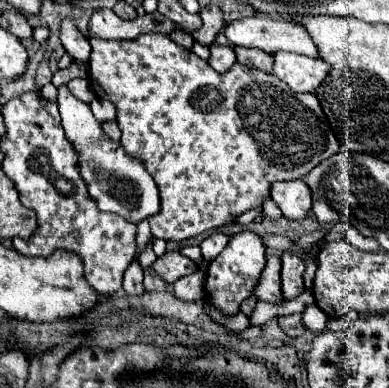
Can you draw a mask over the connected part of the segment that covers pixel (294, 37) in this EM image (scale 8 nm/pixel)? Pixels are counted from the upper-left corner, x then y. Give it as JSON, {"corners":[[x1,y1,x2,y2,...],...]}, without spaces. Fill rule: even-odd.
{"corners":[[246,17,224,27,224,35,232,45,262,49,266,53,290,51,298,55,318,57,316,45,304,27,284,17]]}

